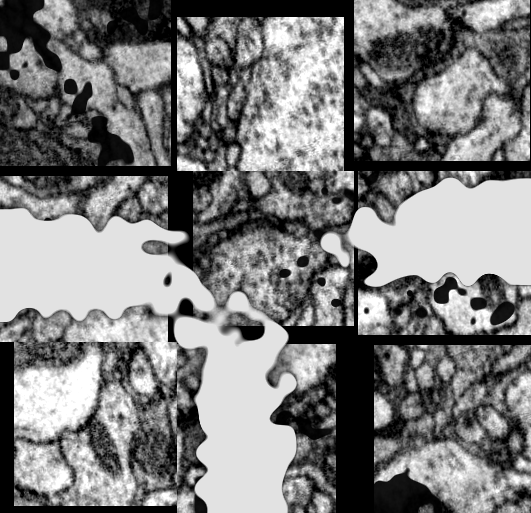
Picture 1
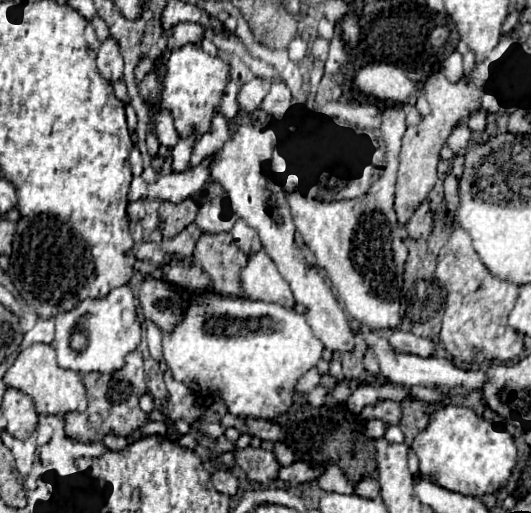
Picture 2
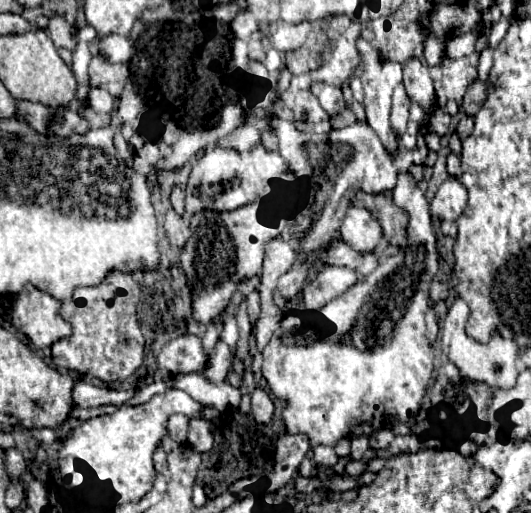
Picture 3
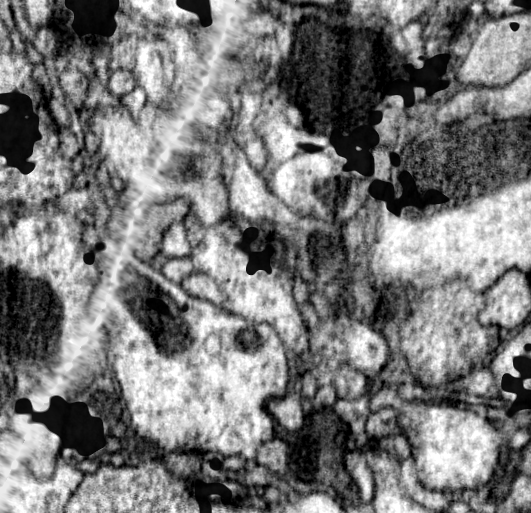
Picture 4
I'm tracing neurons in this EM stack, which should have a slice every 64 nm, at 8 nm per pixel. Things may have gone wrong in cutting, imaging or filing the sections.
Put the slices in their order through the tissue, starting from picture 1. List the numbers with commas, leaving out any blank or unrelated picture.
1, 2, 3, 4

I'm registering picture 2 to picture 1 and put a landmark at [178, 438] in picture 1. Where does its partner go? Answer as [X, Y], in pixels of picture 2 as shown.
[379, 448]

